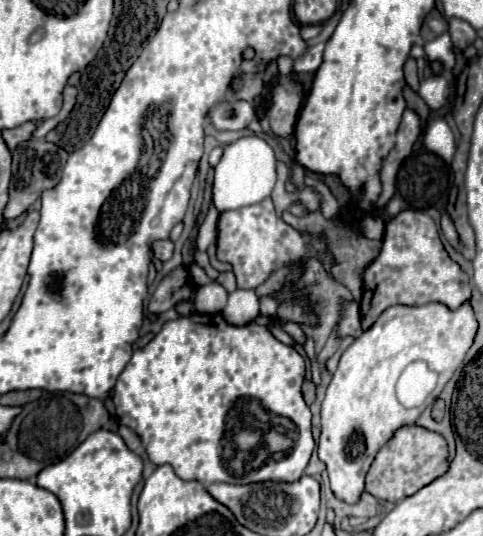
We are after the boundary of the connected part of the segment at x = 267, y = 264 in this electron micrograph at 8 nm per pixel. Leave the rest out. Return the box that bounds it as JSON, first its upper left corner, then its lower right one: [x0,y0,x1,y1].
[218,198,304,290]

